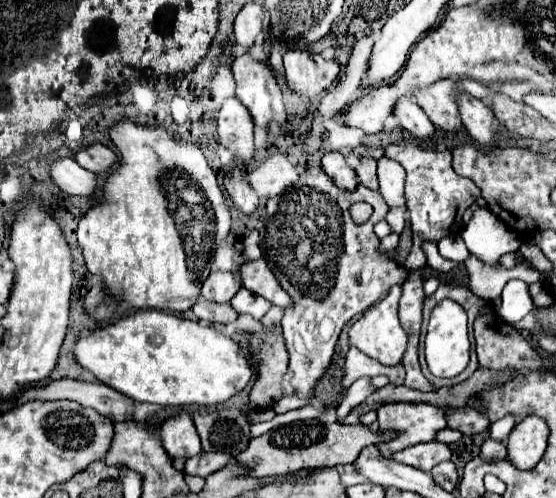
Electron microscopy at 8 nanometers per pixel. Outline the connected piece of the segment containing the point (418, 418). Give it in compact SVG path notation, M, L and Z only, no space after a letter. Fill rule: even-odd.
M388 403L388 405L380 405L378 407L378 423L380 423L380 431L396 431L394 439L390 439L390 443L378 443L378 451L384 455L384 457L392 457L396 451L402 451L410 445L416 445L419 443L428 443L435 440L436 431L442 431L446 427L446 419L444 419L444 411L440 407L434 407L434 405L426 405L426 403L420 403L424 405L424 413L420 409L414 409L416 405L410 405L410 403Z

